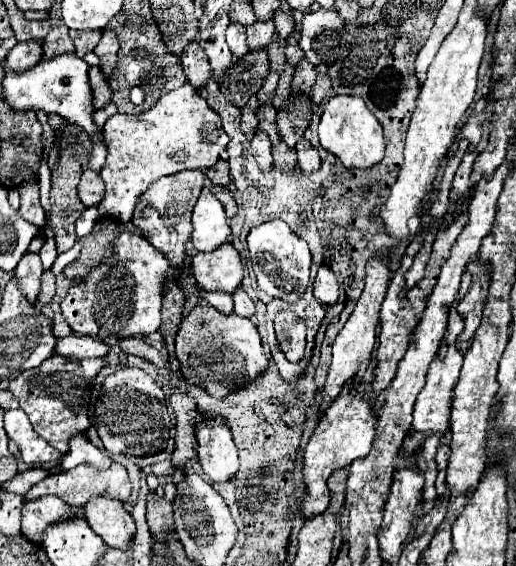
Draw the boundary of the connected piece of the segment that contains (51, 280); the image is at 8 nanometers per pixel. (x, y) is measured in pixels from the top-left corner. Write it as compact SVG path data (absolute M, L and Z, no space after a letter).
M45 271L41 277L41 291L39 291L39 303L49 305L55 297L55 275L51 271Z

